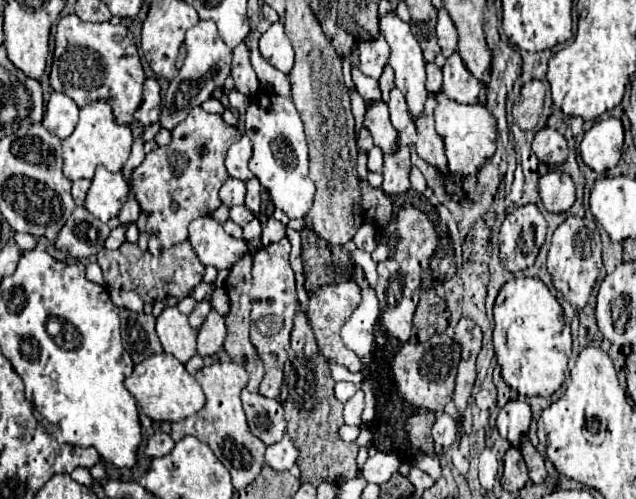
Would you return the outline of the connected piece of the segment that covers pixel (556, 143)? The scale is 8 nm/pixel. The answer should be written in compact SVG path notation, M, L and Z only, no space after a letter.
M545 126L533 138L533 152L545 164L559 166L567 158L567 140L559 130Z

